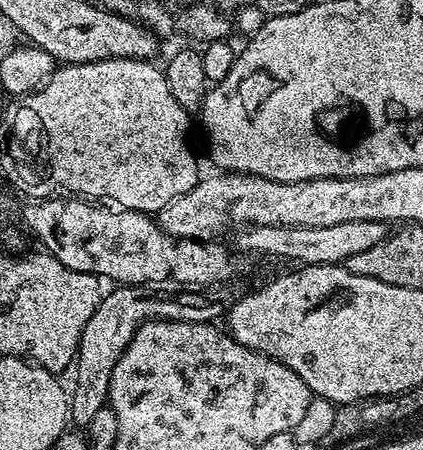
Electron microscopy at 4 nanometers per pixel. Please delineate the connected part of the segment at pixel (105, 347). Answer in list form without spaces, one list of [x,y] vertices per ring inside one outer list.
[[[115,286],[112,287],[112,292],[102,297],[97,306],[97,310],[93,310],[93,318],[89,318],[89,322],[85,322],[85,330],[81,330],[81,338],[79,339],[79,355],[76,356],[73,365],[73,373],[75,372],[75,389],[70,389],[69,392],[69,416],[72,421],[75,420],[79,423],[79,426],[86,426],[90,424],[91,420],[95,415],[97,415],[97,410],[101,410],[108,403],[107,395],[109,394],[109,378],[113,378],[113,366],[117,366],[117,358],[121,358],[121,354],[129,346],[129,342],[133,338],[133,334],[138,330],[141,325],[147,320],[180,320],[181,322],[201,322],[202,324],[210,323],[216,319],[215,315],[218,314],[219,308],[211,300],[206,300],[202,296],[202,291],[199,290],[175,290],[172,296],[150,296],[149,293],[143,292],[147,290],[140,290],[135,286]]]

